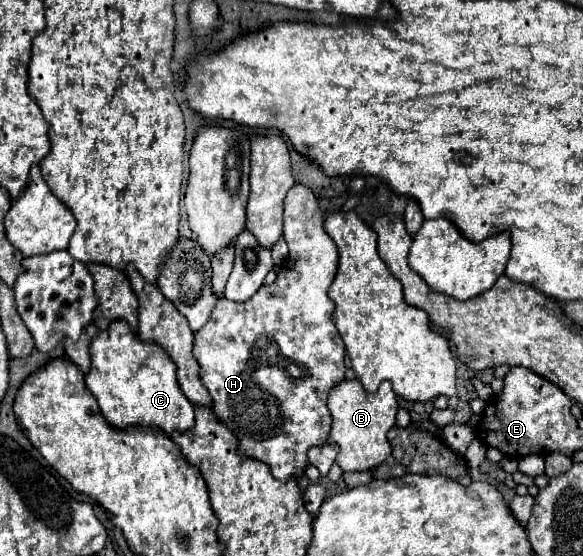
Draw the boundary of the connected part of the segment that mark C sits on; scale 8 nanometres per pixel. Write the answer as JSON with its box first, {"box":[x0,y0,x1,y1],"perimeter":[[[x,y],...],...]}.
{"box":[86,320,194,436],"perimeter":[[[122,320],[100,332],[92,346],[92,368],[86,376],[86,386],[96,396],[106,422],[114,428],[156,426],[166,436],[186,432],[194,426],[194,406],[184,398],[176,382],[176,366],[160,346],[140,342],[130,326]]]}

